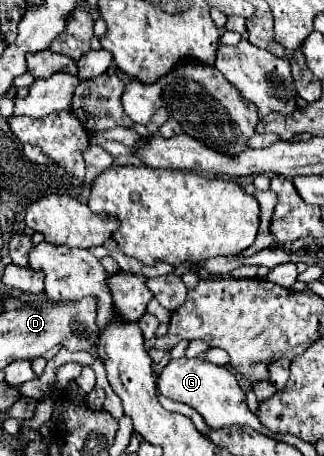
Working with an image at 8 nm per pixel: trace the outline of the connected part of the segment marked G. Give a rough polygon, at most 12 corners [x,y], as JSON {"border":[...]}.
{"border":[[174,359],[158,391],[214,427],[248,425],[274,437],[246,407],[228,367]]}

